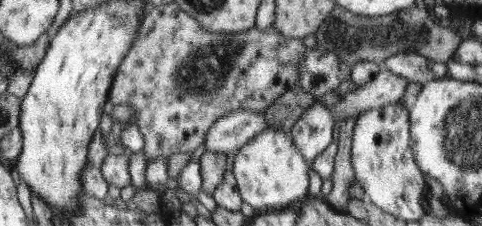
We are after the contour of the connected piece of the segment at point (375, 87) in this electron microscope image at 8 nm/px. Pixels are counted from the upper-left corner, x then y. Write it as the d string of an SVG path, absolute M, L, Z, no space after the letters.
M381 69L380 73L370 82L352 93L342 97L335 107L330 107L335 121L339 122L346 117L358 116L367 109L375 109L387 106L403 99L405 89L409 82L403 77L390 73L387 69Z

